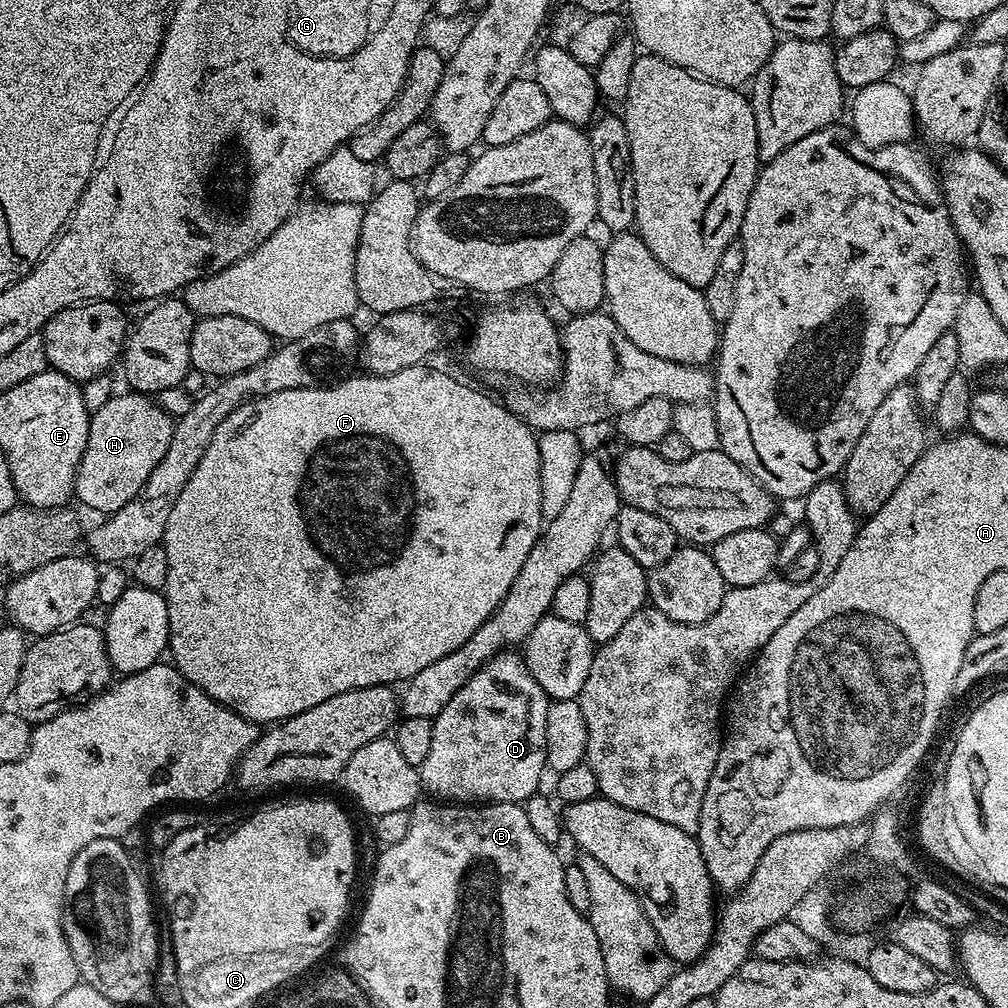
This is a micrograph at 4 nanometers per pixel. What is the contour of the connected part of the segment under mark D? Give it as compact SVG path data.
M505 650L490 658L432 720L434 739L430 741L430 754L426 754L426 762L418 765L423 791L440 802L523 805L525 800L541 791L540 779L546 773L546 710L549 703L548 695L538 682L534 682L534 674L530 674L519 651Z

